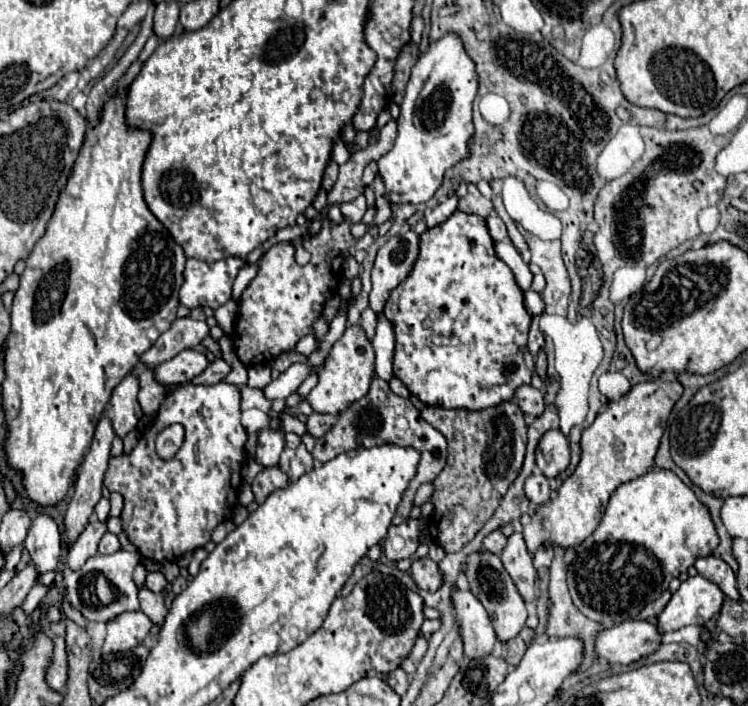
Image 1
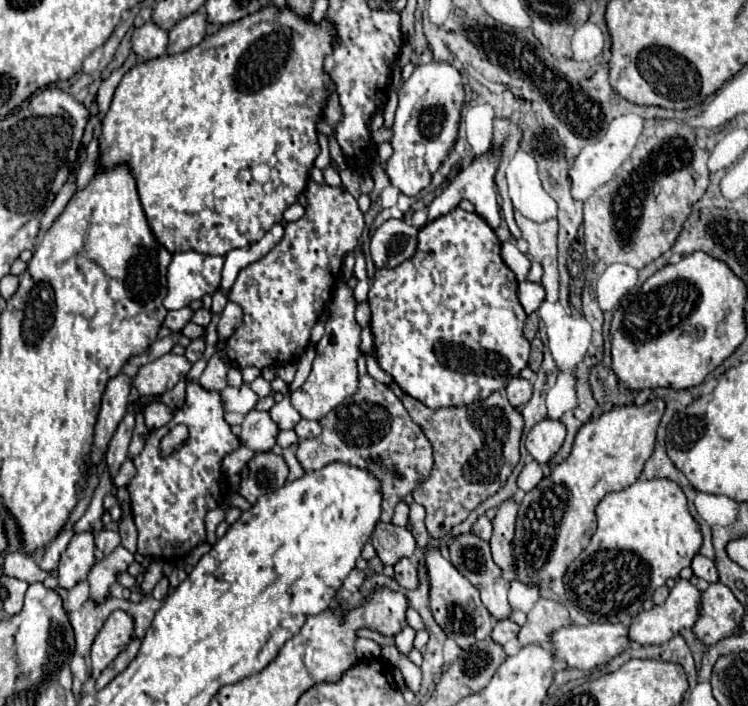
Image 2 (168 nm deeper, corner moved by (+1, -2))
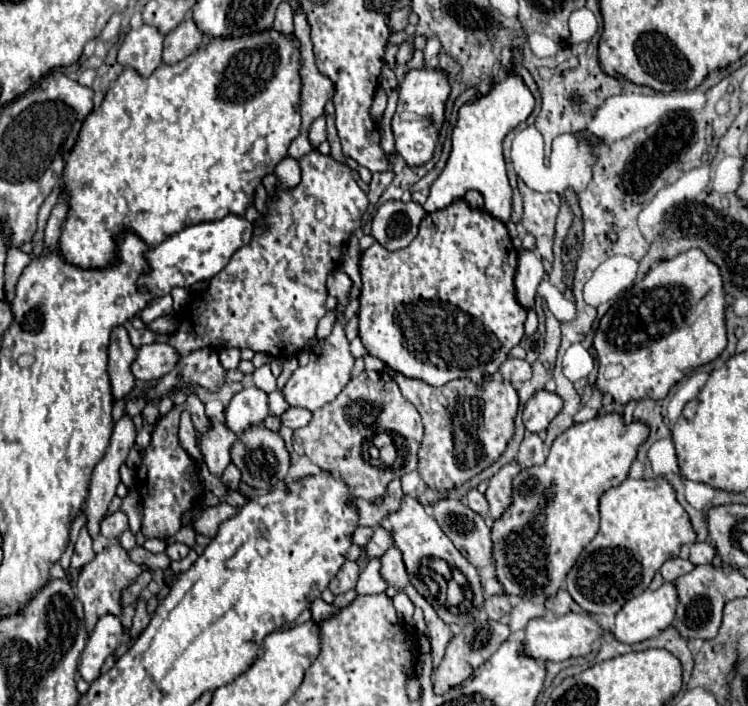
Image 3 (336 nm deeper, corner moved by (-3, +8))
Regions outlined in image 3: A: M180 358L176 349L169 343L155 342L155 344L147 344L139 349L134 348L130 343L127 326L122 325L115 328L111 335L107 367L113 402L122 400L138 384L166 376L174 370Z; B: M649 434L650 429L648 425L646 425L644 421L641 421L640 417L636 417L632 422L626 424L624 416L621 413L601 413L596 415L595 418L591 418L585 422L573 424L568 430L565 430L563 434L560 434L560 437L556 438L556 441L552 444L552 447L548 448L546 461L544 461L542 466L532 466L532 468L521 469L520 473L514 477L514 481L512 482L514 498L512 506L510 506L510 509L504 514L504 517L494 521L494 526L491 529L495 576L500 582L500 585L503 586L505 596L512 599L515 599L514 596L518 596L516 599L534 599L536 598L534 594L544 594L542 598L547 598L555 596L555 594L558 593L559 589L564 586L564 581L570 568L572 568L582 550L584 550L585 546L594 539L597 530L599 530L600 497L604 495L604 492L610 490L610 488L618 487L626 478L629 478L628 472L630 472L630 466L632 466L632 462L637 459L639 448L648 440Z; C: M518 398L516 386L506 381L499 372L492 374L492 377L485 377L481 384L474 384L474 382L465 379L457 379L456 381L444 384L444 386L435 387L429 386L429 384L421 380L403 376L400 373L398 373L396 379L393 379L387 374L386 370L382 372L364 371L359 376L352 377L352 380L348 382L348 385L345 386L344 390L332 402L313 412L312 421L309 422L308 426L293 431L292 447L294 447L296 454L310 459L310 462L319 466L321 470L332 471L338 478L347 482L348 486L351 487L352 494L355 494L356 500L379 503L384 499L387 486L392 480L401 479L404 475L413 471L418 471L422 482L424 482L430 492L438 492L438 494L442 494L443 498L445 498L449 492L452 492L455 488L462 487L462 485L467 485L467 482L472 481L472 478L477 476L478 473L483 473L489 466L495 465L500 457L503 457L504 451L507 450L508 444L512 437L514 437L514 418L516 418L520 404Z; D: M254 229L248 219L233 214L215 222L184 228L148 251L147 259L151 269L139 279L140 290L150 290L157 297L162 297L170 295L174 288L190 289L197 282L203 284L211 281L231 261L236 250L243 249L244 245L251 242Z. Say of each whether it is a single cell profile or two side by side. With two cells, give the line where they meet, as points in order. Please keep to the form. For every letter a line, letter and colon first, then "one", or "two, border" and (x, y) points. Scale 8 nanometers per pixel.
A: two, border (137, 349), (130, 369), (133, 378), (138, 383)
B: one
C: two, border (395, 379), (401, 393), (421, 418), (423, 435), (418, 451), (417, 470)
D: one

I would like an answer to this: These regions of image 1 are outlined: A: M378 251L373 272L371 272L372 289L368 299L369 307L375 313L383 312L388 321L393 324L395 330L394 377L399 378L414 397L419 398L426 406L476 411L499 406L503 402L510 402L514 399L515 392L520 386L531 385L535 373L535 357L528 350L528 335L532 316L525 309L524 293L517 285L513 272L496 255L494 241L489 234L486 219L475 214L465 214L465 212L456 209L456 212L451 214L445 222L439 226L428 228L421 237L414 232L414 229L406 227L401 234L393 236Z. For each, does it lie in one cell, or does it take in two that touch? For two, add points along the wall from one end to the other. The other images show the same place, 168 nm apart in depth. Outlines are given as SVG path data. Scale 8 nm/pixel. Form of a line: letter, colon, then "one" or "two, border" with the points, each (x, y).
A: two, border (420, 237), (418, 253), (412, 268), (389, 294), (382, 311)

